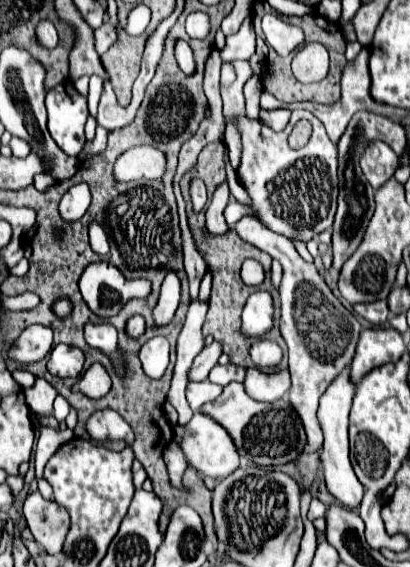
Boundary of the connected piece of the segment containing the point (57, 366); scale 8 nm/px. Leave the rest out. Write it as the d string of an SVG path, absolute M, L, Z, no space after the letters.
M58 344L49 353L47 371L57 377L79 377L83 369L83 361L85 357L77 347Z

